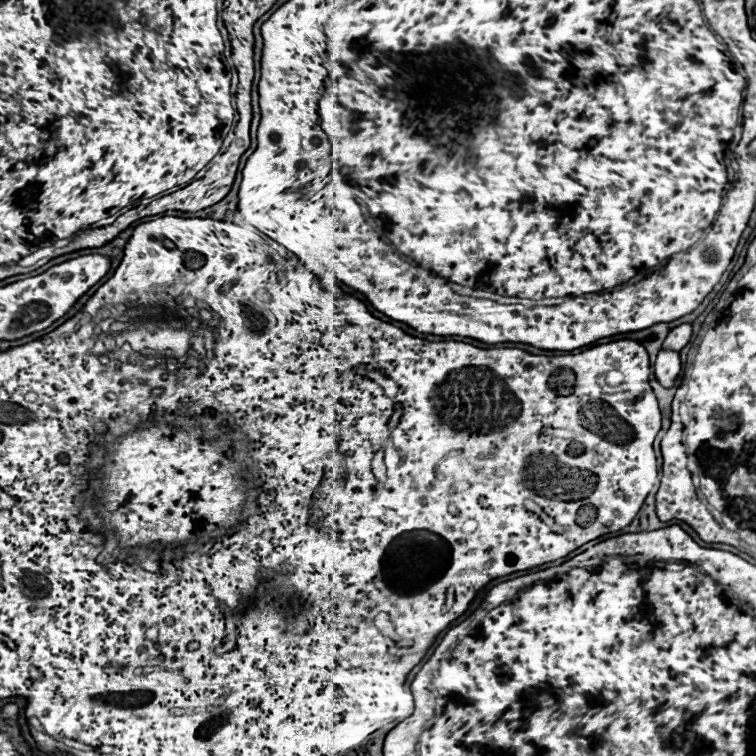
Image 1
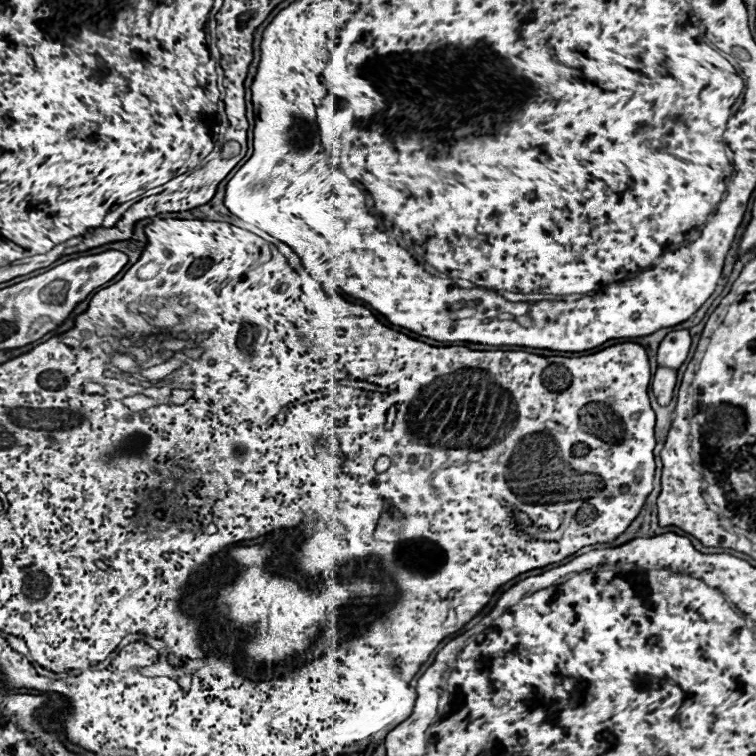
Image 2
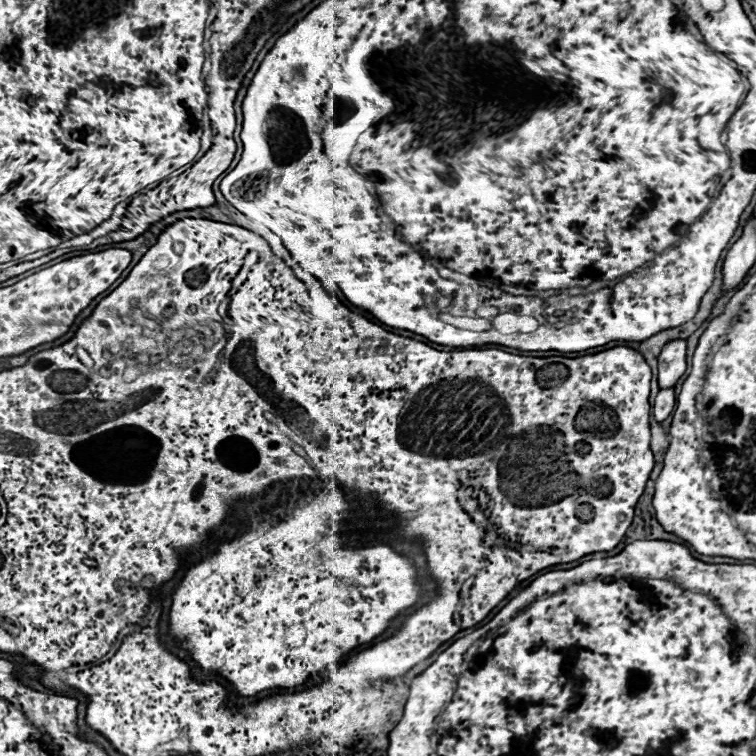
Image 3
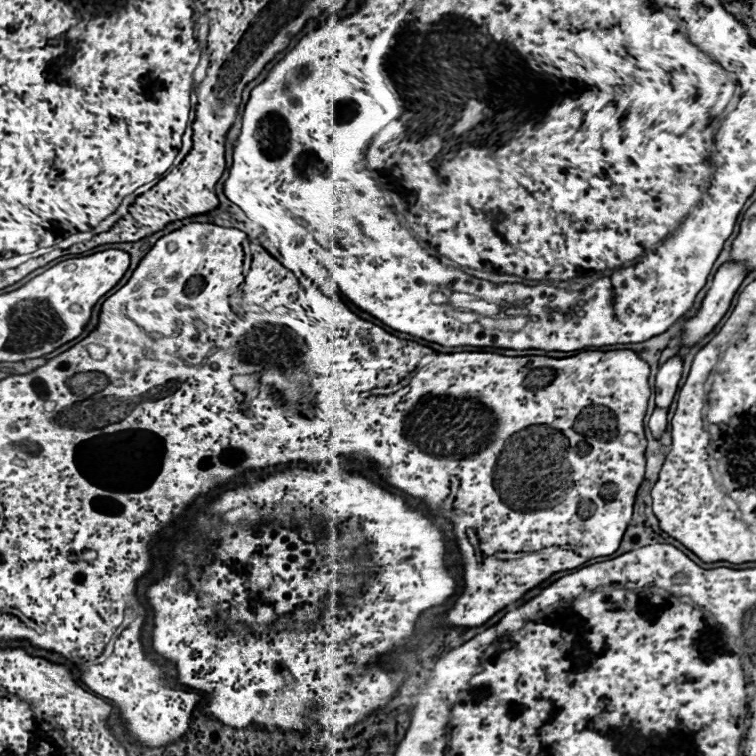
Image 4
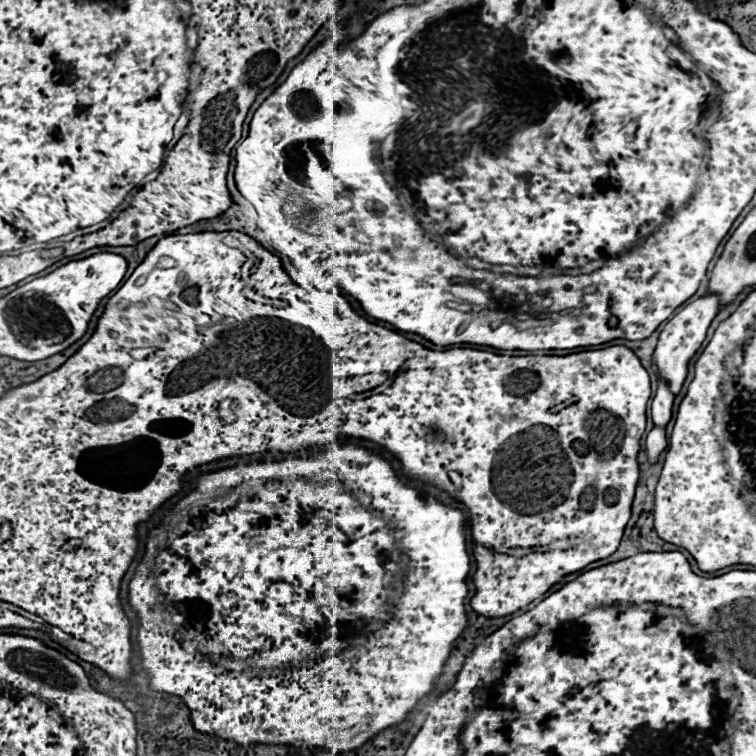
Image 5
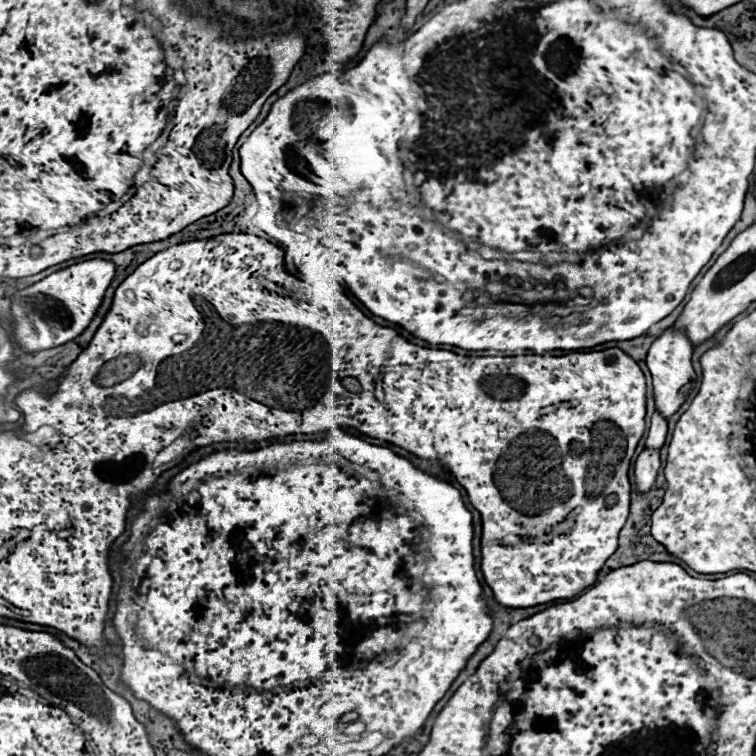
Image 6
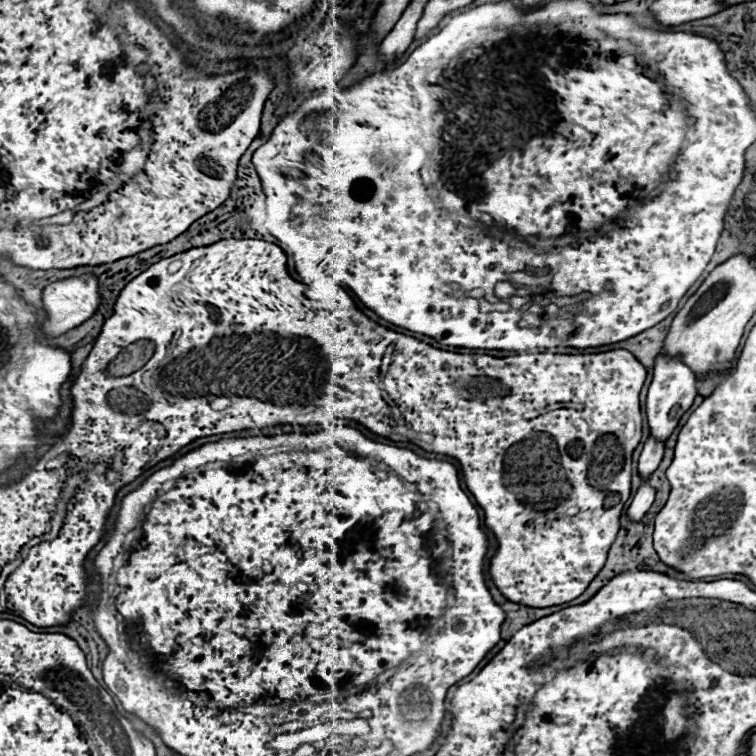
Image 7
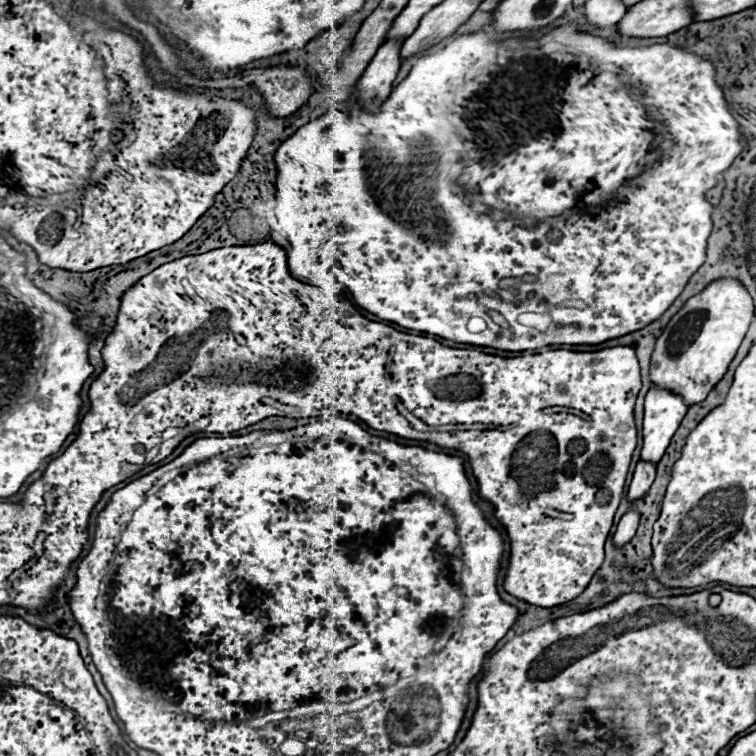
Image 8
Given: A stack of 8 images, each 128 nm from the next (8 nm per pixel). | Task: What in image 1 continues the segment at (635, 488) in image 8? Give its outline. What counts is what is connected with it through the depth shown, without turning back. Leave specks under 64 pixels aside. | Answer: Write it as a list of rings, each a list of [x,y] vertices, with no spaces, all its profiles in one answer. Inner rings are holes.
[[[680,324],[680,326],[672,328],[670,334],[666,336],[666,340],[664,340],[664,348],[670,348],[670,350],[680,352],[680,350],[688,344],[690,336],[692,336],[692,324]]]

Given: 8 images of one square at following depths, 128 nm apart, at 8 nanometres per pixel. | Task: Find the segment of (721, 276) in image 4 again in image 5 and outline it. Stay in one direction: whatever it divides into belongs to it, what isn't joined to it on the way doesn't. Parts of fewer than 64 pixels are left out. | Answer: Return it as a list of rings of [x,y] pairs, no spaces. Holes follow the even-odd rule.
[[[706,294],[706,296],[698,298],[696,302],[688,304],[682,312],[678,312],[672,320],[666,322],[666,326],[664,326],[664,330],[660,334],[660,340],[658,340],[658,346],[656,346],[652,362],[654,362],[656,370],[658,370],[660,380],[666,380],[674,394],[680,392],[682,382],[684,382],[686,372],[688,372],[688,362],[694,356],[694,352],[700,348],[700,344],[704,342],[708,326],[716,318],[716,314],[720,312],[720,306],[722,304],[720,304],[720,296],[718,294]]]

